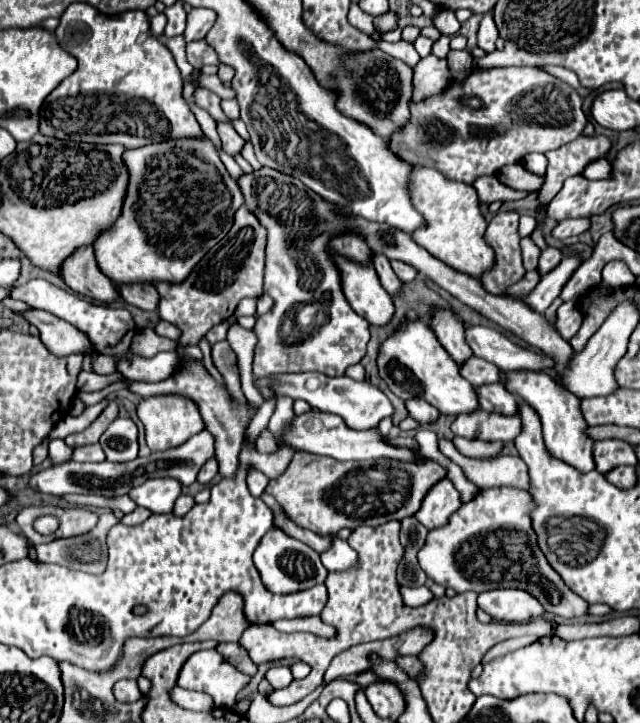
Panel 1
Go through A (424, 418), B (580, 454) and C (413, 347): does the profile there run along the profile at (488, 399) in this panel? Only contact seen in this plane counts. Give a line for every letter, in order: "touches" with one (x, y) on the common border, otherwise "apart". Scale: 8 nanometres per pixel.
A: apart
B: touches (510, 392)
C: touches (478, 398)

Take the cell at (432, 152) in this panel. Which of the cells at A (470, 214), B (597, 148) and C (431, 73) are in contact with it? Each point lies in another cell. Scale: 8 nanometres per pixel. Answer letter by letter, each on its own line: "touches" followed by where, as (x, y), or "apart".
A: touches (442, 174)
B: touches (563, 145)
C: touches (432, 95)

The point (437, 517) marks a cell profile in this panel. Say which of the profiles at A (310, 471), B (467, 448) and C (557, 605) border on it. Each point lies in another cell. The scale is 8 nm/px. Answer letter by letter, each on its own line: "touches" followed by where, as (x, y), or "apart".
A: touches (425, 494)
B: apart
C: touches (448, 520)

